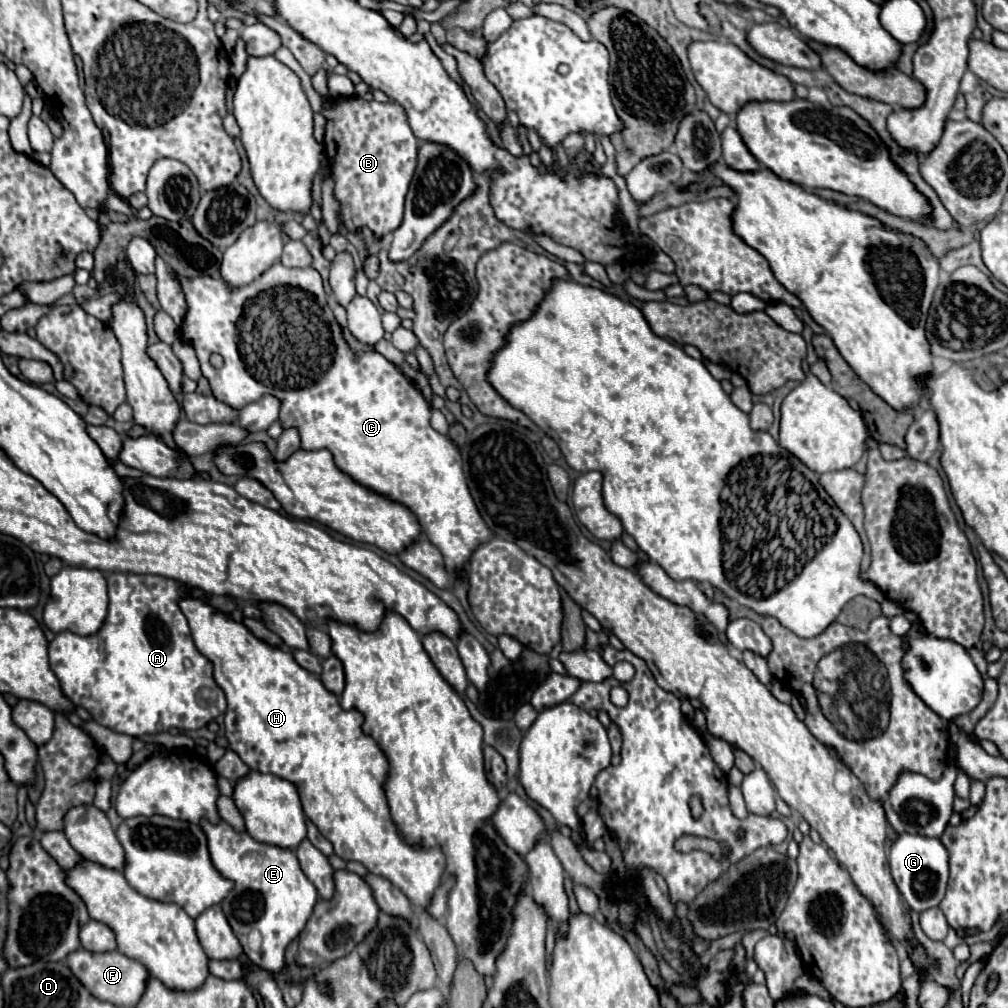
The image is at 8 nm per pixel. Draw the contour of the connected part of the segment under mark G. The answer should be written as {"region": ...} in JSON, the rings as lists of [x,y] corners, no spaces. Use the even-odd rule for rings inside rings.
{"region":[[[901,833],[893,841],[887,859],[889,859],[889,867],[891,867],[895,885],[899,887],[905,903],[915,913],[937,907],[941,903],[941,899],[945,895],[945,887],[947,887],[947,877],[949,877],[947,849],[945,849],[945,845],[941,845],[941,839]]]}

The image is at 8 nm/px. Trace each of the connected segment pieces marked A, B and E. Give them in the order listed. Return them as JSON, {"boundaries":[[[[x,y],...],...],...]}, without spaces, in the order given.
{"boundaries":[[[[111,573],[107,575],[109,607],[101,629],[93,635],[75,635],[71,631],[57,633],[49,643],[49,663],[57,675],[63,693],[73,705],[79,705],[91,713],[91,717],[117,733],[141,737],[155,735],[169,729],[195,731],[225,713],[227,701],[225,693],[213,679],[213,665],[203,657],[191,637],[187,619],[179,609],[183,597],[201,599],[213,609],[231,615],[235,609],[235,599],[227,595],[207,595],[197,587],[187,587],[175,579],[161,575],[135,575],[135,573]]],[[[361,97],[351,99],[339,99],[333,103],[329,111],[323,111],[327,119],[325,129],[325,151],[329,157],[331,173],[335,177],[335,197],[341,203],[341,221],[347,229],[371,229],[377,237],[383,237],[391,231],[395,231],[403,221],[403,201],[407,195],[407,187],[411,183],[411,177],[415,173],[417,165],[417,137],[413,135],[407,115],[395,101],[379,103],[379,101],[367,101]]],[[[219,819],[215,825],[211,821],[201,821],[199,825],[201,825],[201,829],[205,829],[205,835],[209,841],[209,855],[211,855],[215,869],[223,877],[227,877],[235,883],[235,891],[231,891],[231,895],[225,899],[225,903],[221,903],[221,907],[223,907],[223,913],[225,913],[233,933],[237,935],[241,947],[243,947],[243,953],[255,965],[267,969],[269,973],[273,973],[273,975],[281,973],[281,969],[285,965],[285,949],[301,933],[309,915],[313,913],[313,907],[317,903],[317,889],[301,871],[297,855],[291,849],[259,843],[247,831],[235,831],[223,819]]]]}

